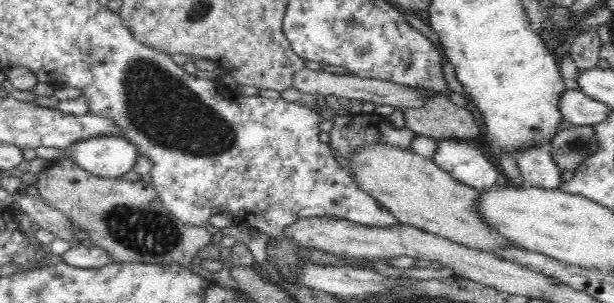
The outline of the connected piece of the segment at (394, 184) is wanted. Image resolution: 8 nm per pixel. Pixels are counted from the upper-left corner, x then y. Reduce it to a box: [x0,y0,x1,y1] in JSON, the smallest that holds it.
[349,142,519,254]

